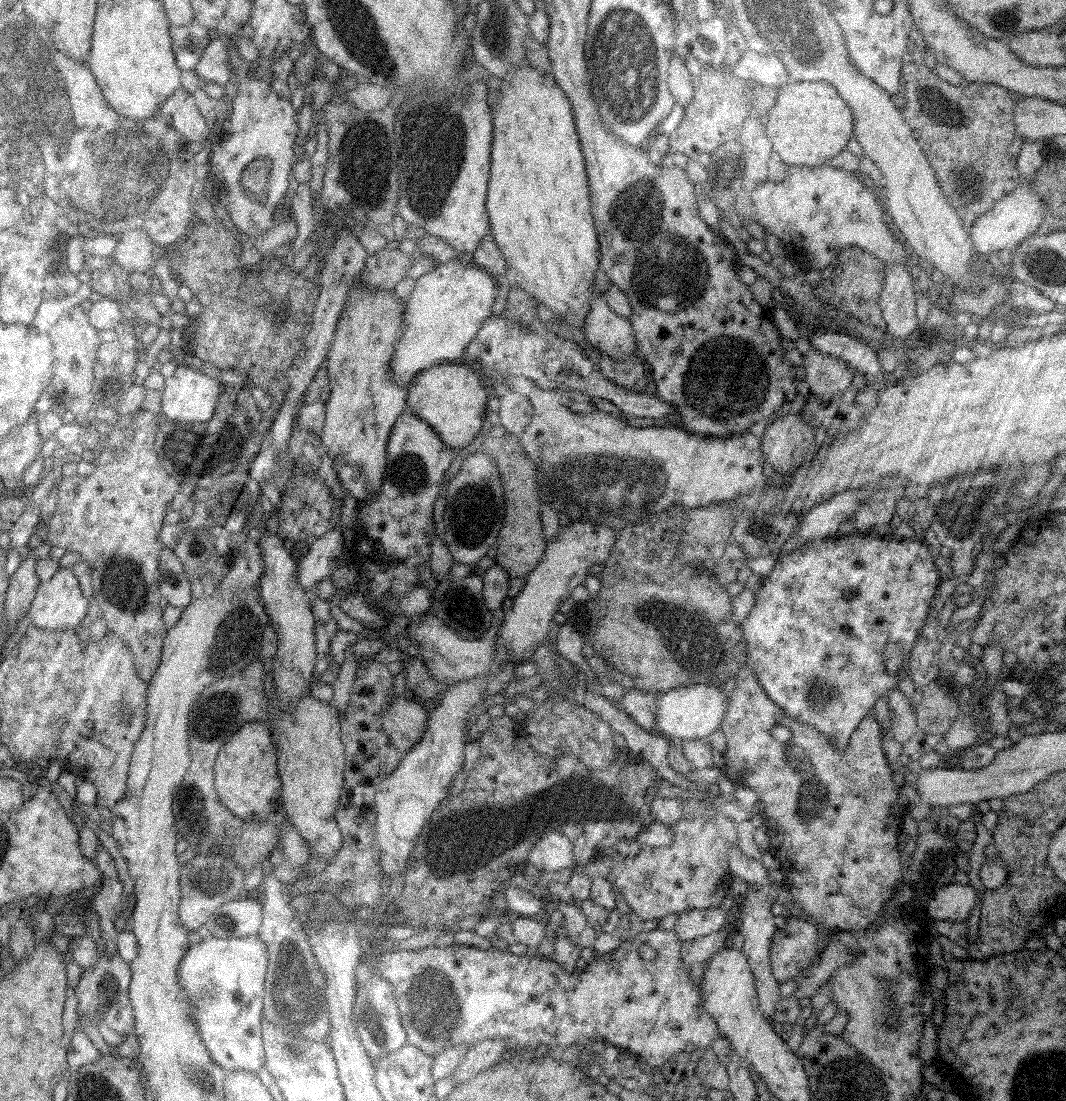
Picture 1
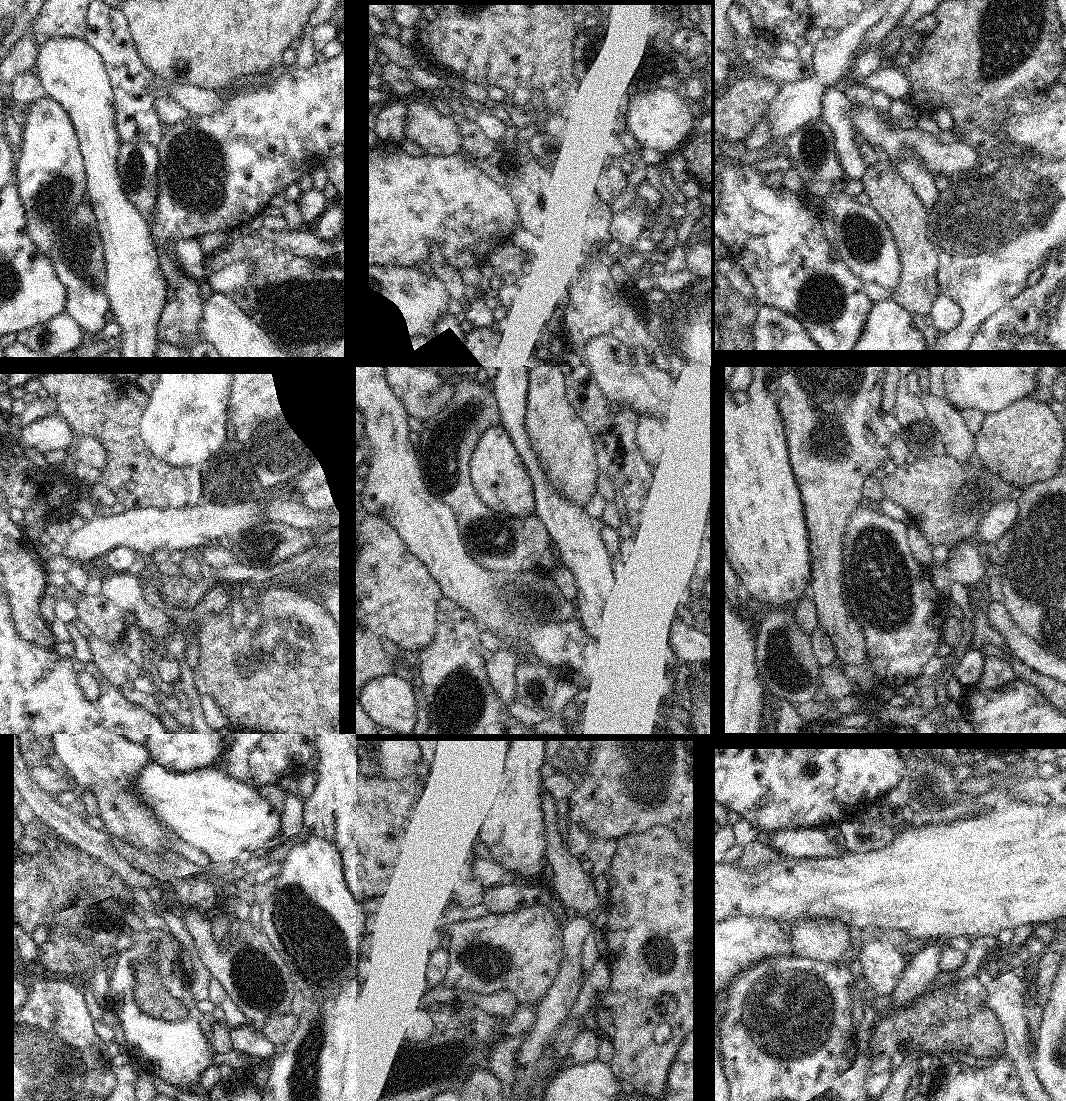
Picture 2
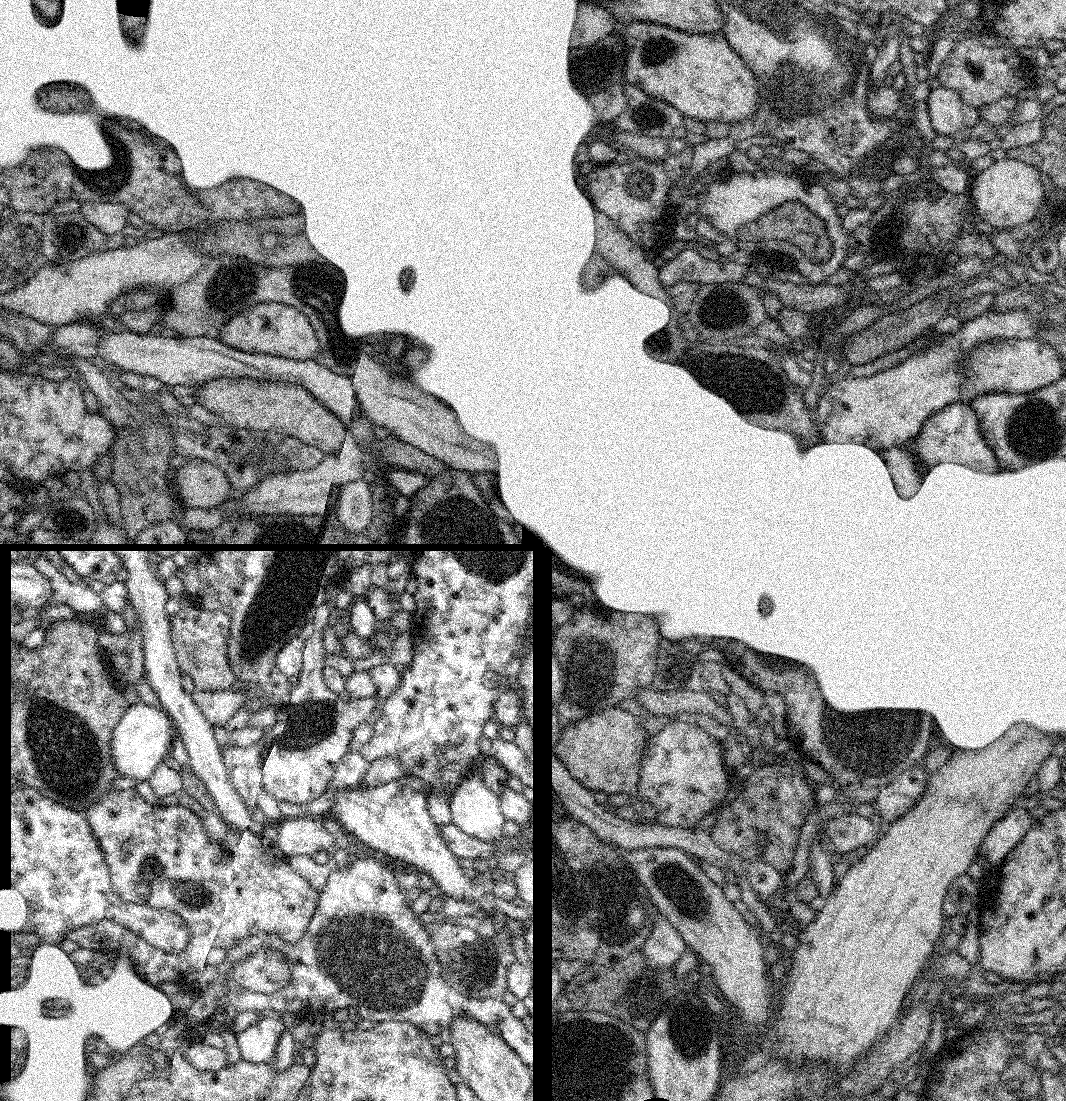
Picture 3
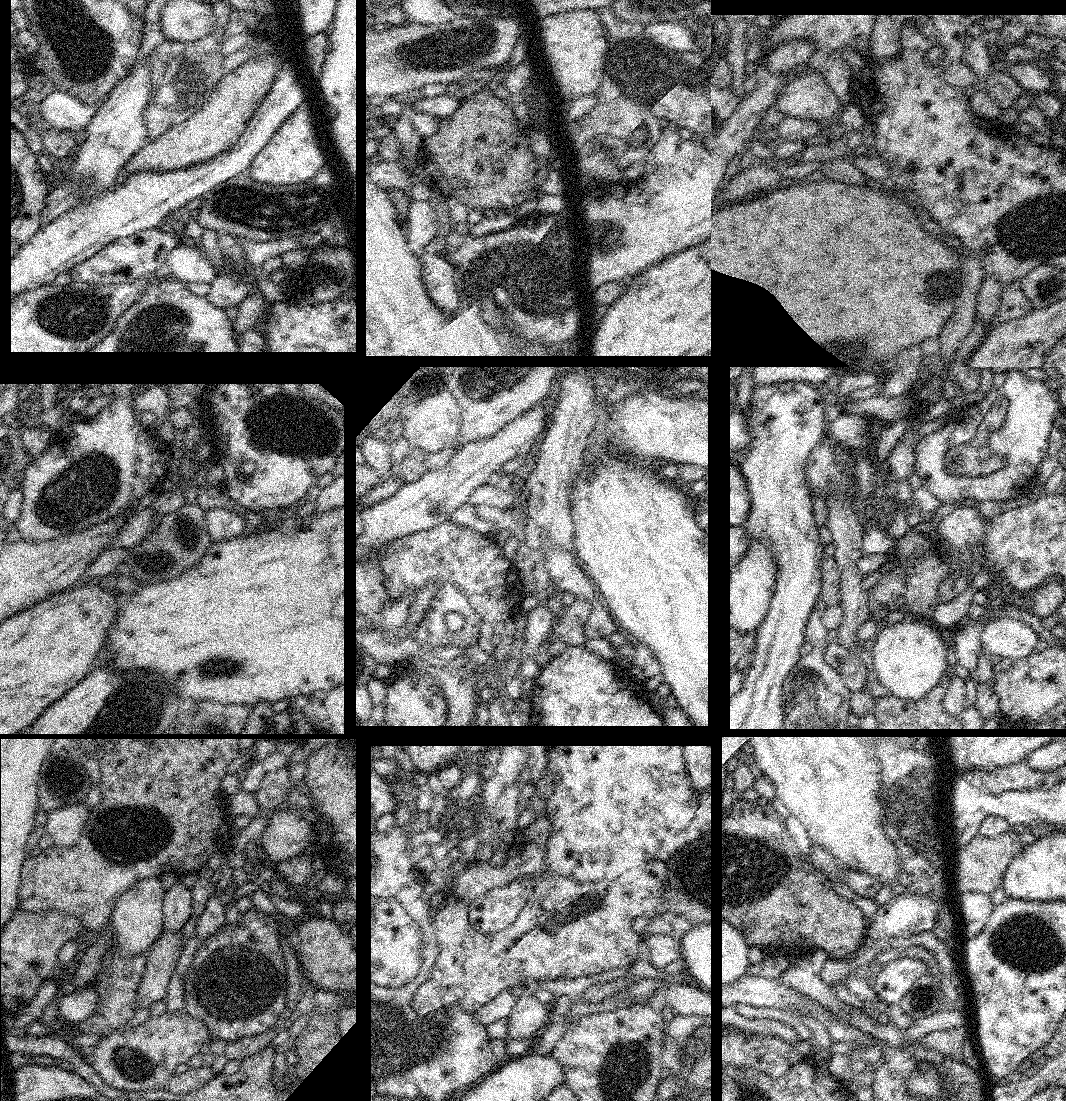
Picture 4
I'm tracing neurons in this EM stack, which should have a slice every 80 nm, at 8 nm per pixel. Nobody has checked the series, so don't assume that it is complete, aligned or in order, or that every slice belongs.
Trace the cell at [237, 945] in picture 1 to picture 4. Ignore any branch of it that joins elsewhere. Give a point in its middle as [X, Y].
[170, 343]

